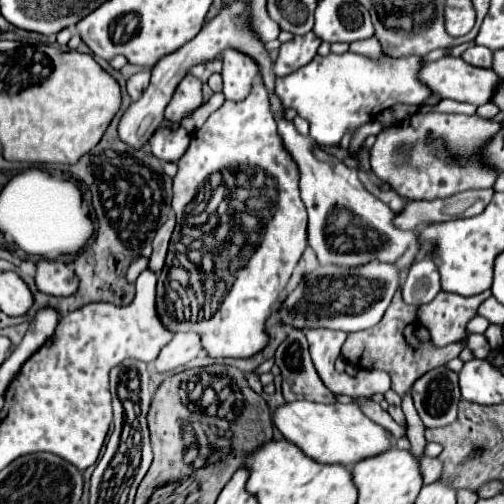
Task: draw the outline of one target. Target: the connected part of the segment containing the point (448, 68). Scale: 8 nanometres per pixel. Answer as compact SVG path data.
M444 56L440 60L428 62L422 66L422 70L418 72L418 80L430 88L432 94L440 96L440 98L450 98L456 102L470 102L470 104L486 104L490 102L496 84L500 82L500 76L494 74L494 70L484 70L484 68L476 68L466 64L462 58L452 58L452 56Z

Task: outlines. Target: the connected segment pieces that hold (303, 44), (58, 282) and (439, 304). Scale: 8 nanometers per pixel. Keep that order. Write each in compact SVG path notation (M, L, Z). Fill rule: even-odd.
M308 32L304 36L294 36L294 40L280 46L280 54L274 62L274 74L282 78L306 66L316 56L320 44L322 40L314 32Z
M38 260L34 282L40 292L50 296L72 296L78 288L74 270L58 260Z
M490 290L468 298L440 292L432 302L418 306L418 320L430 330L434 346L464 342L468 338L466 322L476 316L480 302L486 298L490 298Z

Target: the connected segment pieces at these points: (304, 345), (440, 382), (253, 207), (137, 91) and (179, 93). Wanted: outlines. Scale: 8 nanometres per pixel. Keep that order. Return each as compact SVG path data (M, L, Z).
M292 328L286 340L278 346L274 360L282 370L282 392L286 402L294 400L310 400L322 404L336 402L336 396L324 386L310 360L308 342L302 330Z
M446 366L426 372L414 382L412 398L426 428L452 424L456 420L460 402L458 374L448 370Z
M254 84L250 96L242 102L226 100L222 108L210 114L202 128L192 134L188 152L178 160L178 174L174 176L172 188L172 210L176 214L177 227L184 226L186 206L196 198L198 190L212 174L230 174L234 178L234 188L230 190L230 206L234 206L234 210L230 210L232 220L228 220L228 224L236 224L234 212L238 212L240 224L248 230L244 234L256 234L256 238L260 234L258 248L246 266L236 272L232 288L210 320L188 324L190 318L184 318L184 312L176 310L174 302L166 298L162 282L156 296L158 314L168 330L172 330L172 326L196 330L202 336L204 350L212 358L250 358L268 344L268 336L264 332L266 320L274 302L286 288L294 266L302 258L308 226L308 214L298 190L298 168L278 138L276 122L268 106L268 94L262 84Z
M142 70L142 72L136 72L134 76L130 76L130 80L128 80L126 86L128 86L128 94L130 94L132 102L142 96L142 92L148 86L148 82L150 82L150 72L148 70Z
M186 74L182 78L182 82L178 84L170 104L166 106L166 120L174 122L174 124L180 124L182 118L190 116L196 108L200 108L202 102L204 102L202 82L196 76Z

